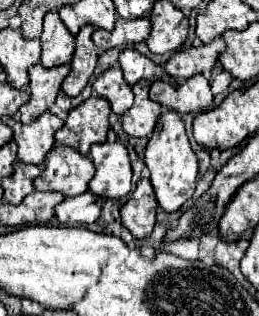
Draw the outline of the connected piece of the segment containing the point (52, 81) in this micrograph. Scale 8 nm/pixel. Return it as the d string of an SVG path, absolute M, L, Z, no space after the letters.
M36 64L28 70L30 74L30 100L28 104L24 104L18 112L20 112L20 120L22 124L30 124L32 120L36 120L40 114L44 114L48 110L48 106L56 100L60 84L64 80L64 76L68 76L70 66L62 64L58 68L44 68L42 64Z

